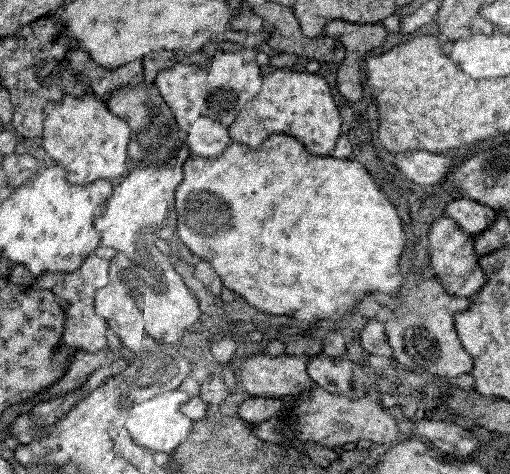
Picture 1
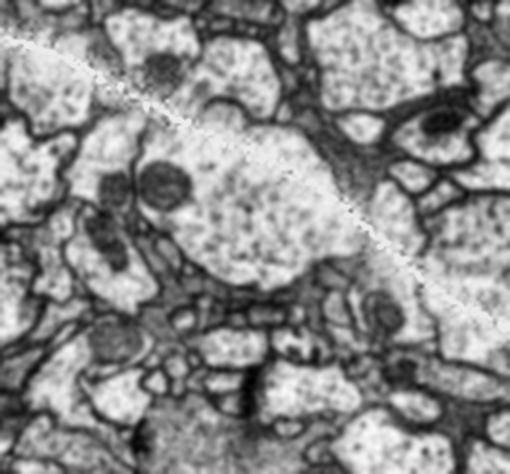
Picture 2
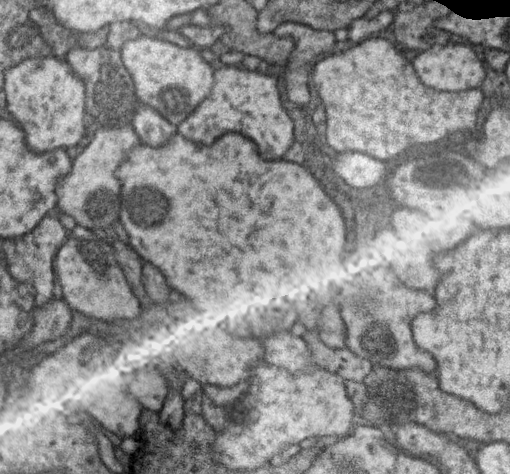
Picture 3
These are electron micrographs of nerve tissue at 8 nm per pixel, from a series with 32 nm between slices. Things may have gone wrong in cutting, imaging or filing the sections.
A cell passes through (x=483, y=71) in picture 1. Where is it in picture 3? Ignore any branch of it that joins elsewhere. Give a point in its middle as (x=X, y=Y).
(x=455, y=69)

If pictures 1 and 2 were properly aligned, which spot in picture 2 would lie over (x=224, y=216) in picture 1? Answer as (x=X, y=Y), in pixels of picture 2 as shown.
(x=183, y=189)

